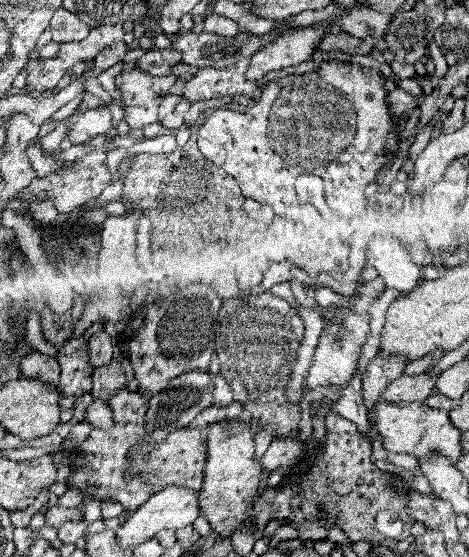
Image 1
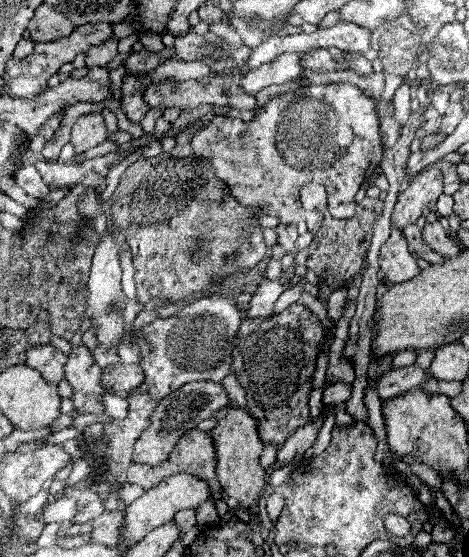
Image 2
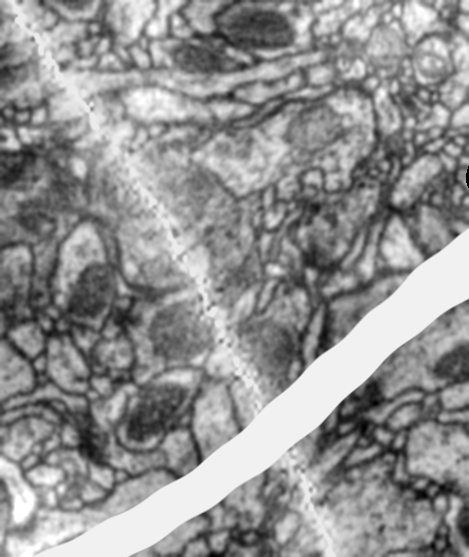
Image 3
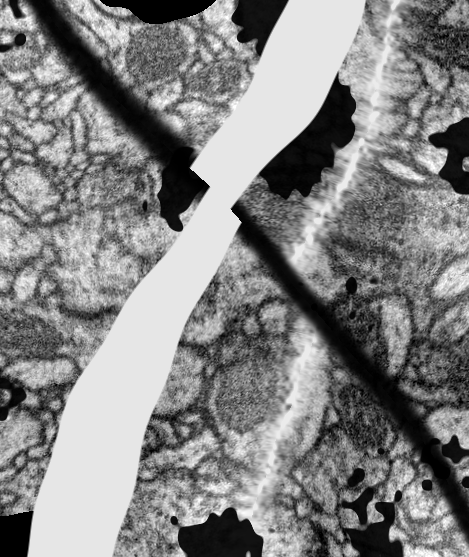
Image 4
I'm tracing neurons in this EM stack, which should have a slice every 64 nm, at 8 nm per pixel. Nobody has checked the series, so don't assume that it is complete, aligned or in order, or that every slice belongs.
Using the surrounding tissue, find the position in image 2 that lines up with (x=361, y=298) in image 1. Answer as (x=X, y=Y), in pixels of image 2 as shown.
(x=369, y=294)

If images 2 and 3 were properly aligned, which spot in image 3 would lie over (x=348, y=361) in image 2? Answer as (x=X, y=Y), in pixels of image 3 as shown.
(x=363, y=395)

